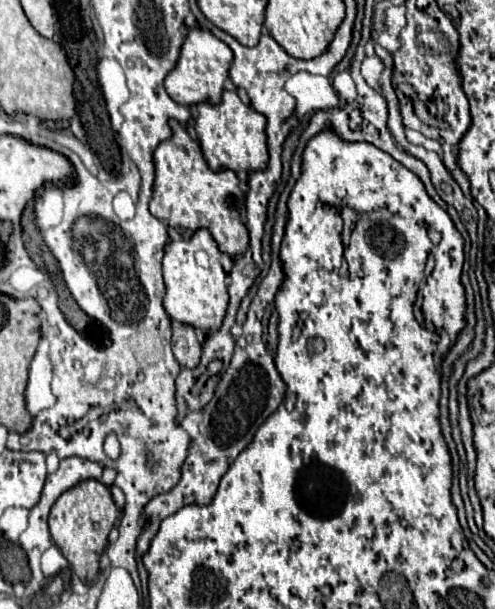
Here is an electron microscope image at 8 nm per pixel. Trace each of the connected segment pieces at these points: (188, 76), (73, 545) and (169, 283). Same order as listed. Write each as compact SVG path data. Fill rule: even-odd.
M188 28L186 40L180 50L180 58L176 68L166 76L164 86L170 94L170 98L182 106L196 106L196 104L220 104L222 102L222 92L224 92L224 82L228 80L230 66L232 66L234 54L230 48L218 40L212 32L202 30L202 28Z
M84 480L70 492L64 492L50 510L50 534L72 570L84 584L92 584L100 572L100 556L106 550L108 534L114 528L120 510L116 508L110 488L98 480Z
M198 230L190 240L172 240L166 246L164 260L166 296L164 308L172 320L200 328L204 334L218 332L228 310L226 272L220 264L220 250L210 232Z

